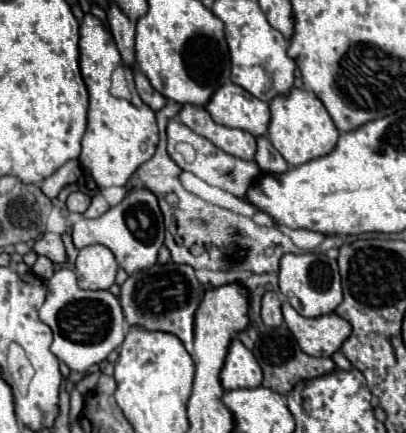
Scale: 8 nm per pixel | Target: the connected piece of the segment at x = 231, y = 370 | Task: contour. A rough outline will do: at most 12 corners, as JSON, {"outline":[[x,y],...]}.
{"outline":[[233,340],[221,370],[223,388],[257,388],[263,372],[255,356]]}

